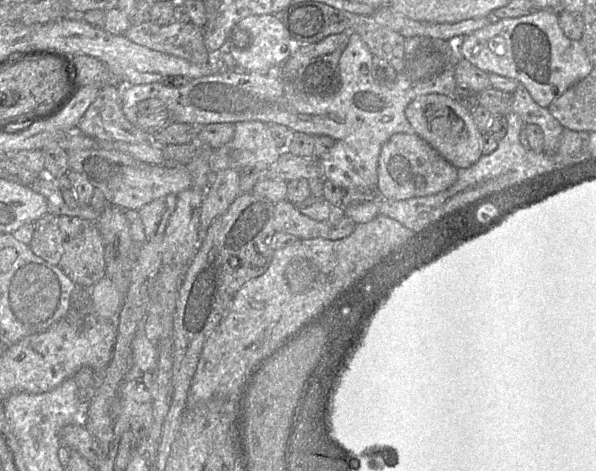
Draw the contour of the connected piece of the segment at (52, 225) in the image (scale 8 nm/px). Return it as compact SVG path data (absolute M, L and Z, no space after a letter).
M47 212L33 223L34 233L29 243L32 252L52 265L58 265L61 257L61 233L58 217Z

